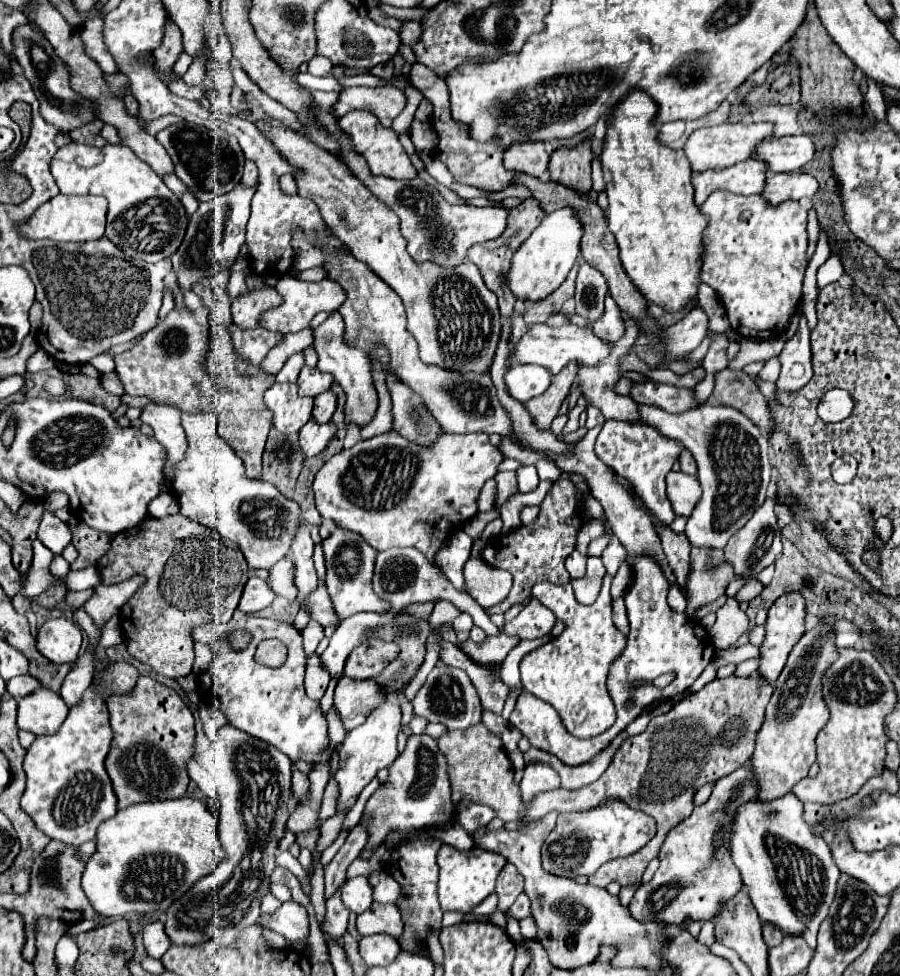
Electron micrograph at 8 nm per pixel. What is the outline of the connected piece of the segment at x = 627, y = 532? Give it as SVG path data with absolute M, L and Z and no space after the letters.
M601 426L591 428L591 430L587 432L587 436L575 446L575 450L573 450L567 458L555 456L555 454L551 454L551 452L549 452L547 456L557 464L557 468L559 468L561 472L569 472L569 474L579 474L579 476L583 476L583 478L585 478L585 484L587 484L587 488L589 488L589 492L591 492L591 496L603 506L605 518L611 522L615 536L621 540L621 544L627 548L627 552L651 554L651 556L655 556L655 558L659 560L659 564L663 566L663 570L665 570L669 582L675 584L675 576L673 576L671 568L667 566L667 560L665 560L663 548L661 548L661 540L657 538L657 532L655 532L655 528L653 528L651 518L637 506L633 494L631 494L621 482L617 482L617 478L613 476L613 472L609 470L609 466L605 466L605 464L597 458L597 454L593 452L593 444L595 444L595 438L597 438L599 430L601 430Z

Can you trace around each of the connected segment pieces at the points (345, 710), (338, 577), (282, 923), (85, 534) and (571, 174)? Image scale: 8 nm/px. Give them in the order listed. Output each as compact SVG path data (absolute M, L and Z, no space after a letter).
M343 676L335 688L333 708L337 710L345 730L361 726L369 712L385 702L385 692L375 684L375 680L349 680Z
M335 528L335 532L323 540L323 552L327 566L327 592L339 620L345 620L357 612L389 612L389 604L385 604L385 600L373 592L372 578L377 552L359 534Z
M295 900L281 904L273 914L261 914L259 926L279 932L285 940L295 942L297 950L301 950L301 946L307 942L307 936L309 936L307 910Z
M73 516L68 525L72 533L71 544L78 551L77 560L73 562L73 570L95 566L97 560L109 550L111 536L101 530L89 528L83 520L77 520L77 516Z
M585 140L577 148L561 148L551 154L549 180L563 184L579 194L591 192L591 140Z

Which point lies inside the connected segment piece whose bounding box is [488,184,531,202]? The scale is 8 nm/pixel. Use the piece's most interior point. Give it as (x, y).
(518, 190)

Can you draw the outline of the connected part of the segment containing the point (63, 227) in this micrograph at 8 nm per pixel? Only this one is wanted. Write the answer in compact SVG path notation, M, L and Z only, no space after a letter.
M57 194L49 202L41 204L27 222L19 226L19 234L31 240L55 240L55 242L87 242L99 240L105 232L107 200L103 196L65 196Z

